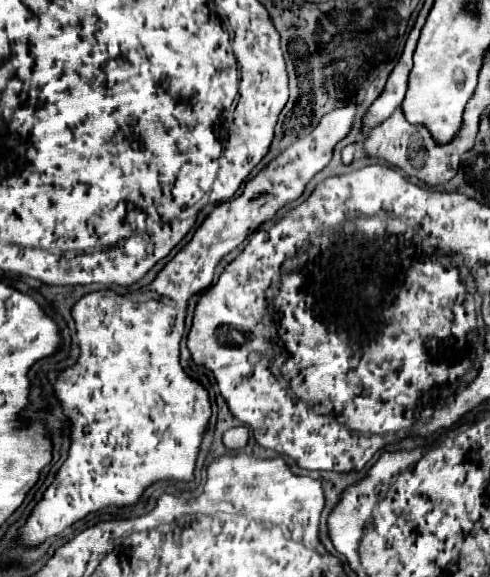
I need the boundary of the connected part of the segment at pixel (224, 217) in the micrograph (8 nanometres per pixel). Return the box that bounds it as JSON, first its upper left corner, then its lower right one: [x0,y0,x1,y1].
[16,105,354,549]

